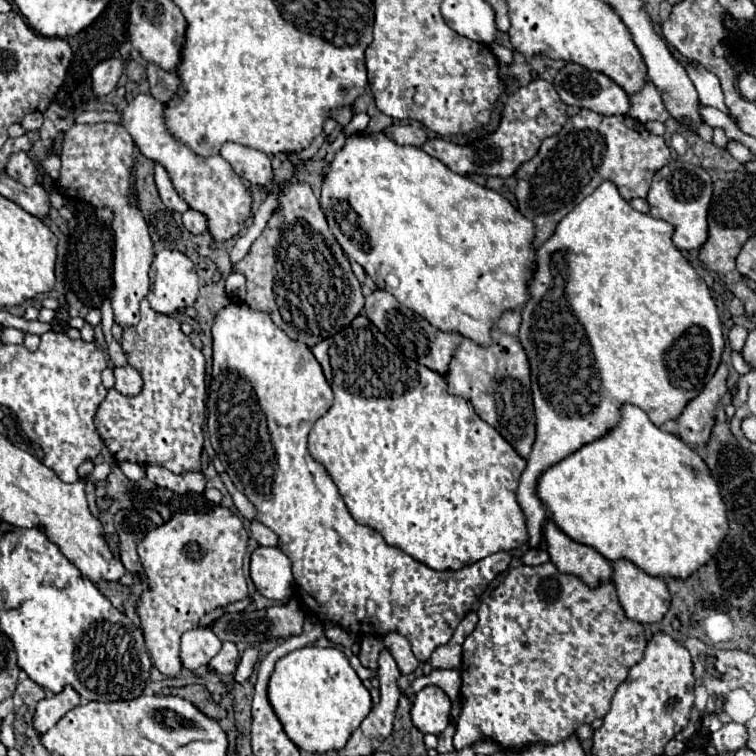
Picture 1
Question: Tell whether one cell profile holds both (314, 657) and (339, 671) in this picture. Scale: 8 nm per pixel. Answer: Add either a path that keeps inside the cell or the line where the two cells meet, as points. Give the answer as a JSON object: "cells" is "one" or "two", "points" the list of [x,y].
{"cells":"one","points":[[340,670]]}

